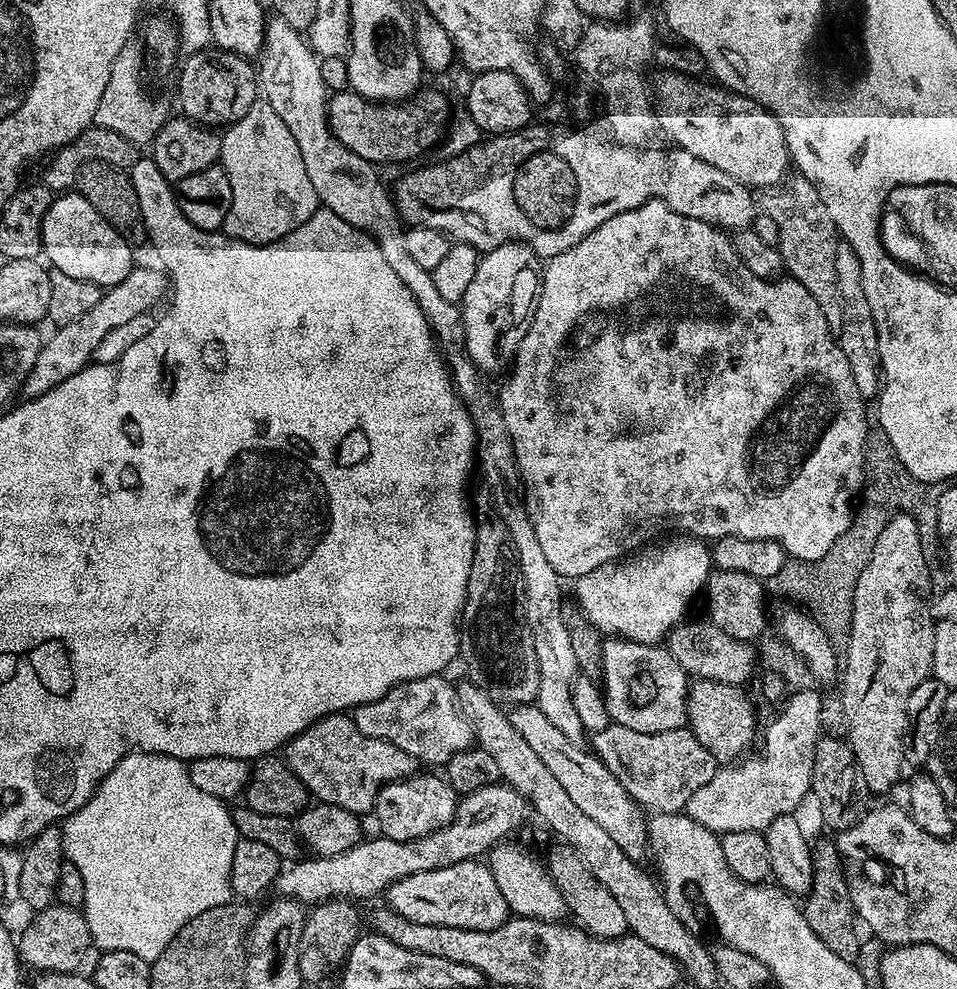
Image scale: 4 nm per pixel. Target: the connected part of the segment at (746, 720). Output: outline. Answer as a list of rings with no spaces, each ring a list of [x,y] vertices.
[[[696,678],[691,681],[686,724],[718,762],[739,761],[747,753],[744,751],[751,746],[752,739],[755,736],[757,739],[756,708],[744,690],[743,687],[734,684],[723,684],[713,680]]]

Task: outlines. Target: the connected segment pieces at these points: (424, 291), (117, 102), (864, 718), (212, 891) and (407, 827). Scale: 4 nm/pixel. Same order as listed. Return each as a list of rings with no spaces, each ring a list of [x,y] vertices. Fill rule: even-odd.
[[[272,14],[267,17],[264,26],[264,47],[258,57],[258,88],[263,99],[274,106],[274,114],[286,122],[290,134],[294,134],[294,142],[298,142],[298,150],[302,150],[302,163],[306,166],[306,175],[314,185],[314,194],[318,194],[321,205],[329,208],[331,215],[344,220],[354,228],[368,233],[382,250],[382,258],[386,258],[386,266],[402,278],[402,286],[410,290],[410,294],[418,302],[425,321],[435,339],[438,351],[446,365],[450,379],[456,389],[457,396],[463,400],[472,416],[472,425],[476,427],[476,451],[474,453],[478,472],[484,475],[484,484],[496,503],[495,513],[499,515],[512,535],[512,545],[516,551],[516,560],[520,563],[520,583],[524,586],[524,613],[528,629],[534,638],[534,654],[538,654],[538,694],[536,707],[566,734],[566,738],[579,741],[585,735],[584,726],[574,710],[572,701],[572,684],[576,681],[578,669],[574,658],[574,649],[570,646],[570,630],[564,621],[564,609],[560,600],[560,584],[562,577],[550,566],[542,545],[538,543],[538,534],[534,534],[534,522],[530,522],[528,507],[524,501],[524,485],[520,482],[520,471],[516,465],[516,455],[512,440],[504,429],[504,419],[500,417],[500,409],[495,399],[488,400],[484,388],[480,385],[480,376],[476,373],[473,357],[466,351],[464,338],[464,314],[460,304],[451,304],[438,294],[434,287],[434,278],[429,269],[418,266],[406,251],[405,225],[402,223],[395,207],[393,197],[384,189],[380,176],[375,172],[373,161],[354,154],[333,134],[328,125],[328,101],[330,91],[322,80],[321,57],[308,47],[301,29],[290,26],[286,18]]]
[[[126,46],[118,54],[114,62],[114,70],[110,74],[110,82],[106,86],[106,94],[96,111],[94,124],[106,130],[117,131],[122,138],[137,146],[151,145],[152,139],[160,133],[170,112],[164,104],[155,104],[140,89],[140,52],[133,46]]]
[[[899,512],[886,522],[878,542],[874,543],[870,562],[862,570],[858,586],[854,586],[852,629],[846,637],[848,657],[842,660],[844,689],[840,692],[840,704],[844,707],[844,720],[848,723],[846,739],[852,745],[858,766],[862,766],[862,774],[873,793],[894,787],[900,776],[900,767],[905,767],[904,739],[910,694],[914,686],[929,679],[932,671],[934,621],[929,599],[933,586],[929,567],[930,560],[925,555],[916,519]]]
[[[143,750],[130,752],[123,756],[118,762],[118,766],[114,766],[114,770],[110,770],[110,774],[106,774],[104,781],[96,787],[95,794],[74,814],[67,816],[63,821],[62,831],[64,833],[62,838],[64,859],[74,862],[74,866],[78,866],[78,870],[82,874],[82,882],[86,882],[86,898],[82,911],[90,926],[93,945],[97,949],[105,952],[130,950],[130,954],[138,954],[138,958],[143,960],[149,962],[157,960],[162,954],[162,950],[166,950],[168,937],[176,932],[184,920],[188,920],[189,916],[194,916],[201,909],[222,906],[233,899],[230,886],[230,866],[234,862],[234,846],[242,837],[240,831],[234,826],[232,808],[225,801],[214,798],[214,794],[204,791],[192,779],[189,765],[173,756]]]
[[[417,774],[408,776],[404,780],[394,780],[384,784],[380,788],[374,809],[376,824],[380,827],[379,835],[398,842],[425,836],[452,821],[457,803],[458,793],[440,774],[439,776]]]

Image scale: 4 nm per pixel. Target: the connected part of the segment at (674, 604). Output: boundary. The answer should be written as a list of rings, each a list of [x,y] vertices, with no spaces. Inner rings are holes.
[[[687,534],[668,540],[665,544],[653,543],[611,563],[598,566],[575,581],[575,603],[588,615],[593,626],[612,638],[623,638],[654,644],[663,641],[668,633],[685,619],[684,611],[696,591],[703,589],[708,582],[708,574],[713,571],[712,549],[703,539]]]

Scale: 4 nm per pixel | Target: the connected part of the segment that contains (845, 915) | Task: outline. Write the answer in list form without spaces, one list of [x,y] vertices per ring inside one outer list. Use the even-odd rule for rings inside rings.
[[[835,839],[815,841],[812,844],[812,889],[803,897],[802,907],[806,922],[810,922],[810,930],[838,954],[838,958],[856,962],[860,956],[860,936],[856,933],[858,917],[856,907],[850,898],[848,879],[844,876],[840,851],[836,848]]]

